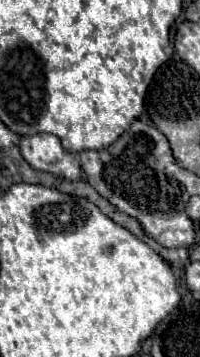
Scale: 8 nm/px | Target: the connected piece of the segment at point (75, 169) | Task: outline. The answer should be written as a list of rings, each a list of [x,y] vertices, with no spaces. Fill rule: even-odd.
[[[37,133],[33,137],[19,137],[19,149],[23,159],[39,171],[49,171],[65,179],[77,181],[81,177],[79,159],[65,151],[61,139],[49,133]]]

